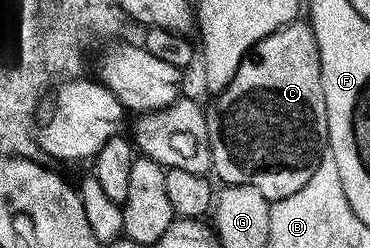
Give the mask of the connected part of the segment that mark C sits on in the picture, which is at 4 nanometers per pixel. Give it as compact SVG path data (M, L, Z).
M294 21L281 27L275 33L271 33L266 39L258 43L251 52L251 57L241 62L235 77L225 86L224 91L216 96L217 99L207 111L207 129L209 130L209 144L211 145L211 157L213 165L212 174L218 175L222 179L221 183L225 185L233 184L235 186L254 186L263 193L263 197L270 201L286 199L291 197L291 193L299 193L303 185L311 181L315 169L319 165L322 155L326 154L329 141L329 130L327 129L327 105L323 97L323 85L321 84L321 66L319 65L319 45L315 41L313 27L307 21Z

